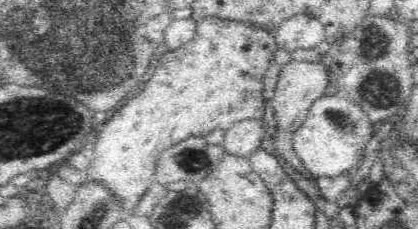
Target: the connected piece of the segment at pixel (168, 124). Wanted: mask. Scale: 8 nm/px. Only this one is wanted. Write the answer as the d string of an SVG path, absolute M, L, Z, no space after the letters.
M221 17L202 18L197 22L195 39L181 47L168 51L159 60L153 78L147 82L143 92L137 92L117 114L105 122L95 144L95 158L87 180L103 182L103 186L119 198L125 212L133 212L139 200L155 182L155 158L164 150L191 137L206 137L213 130L229 130L242 119L264 116L264 77L274 62L276 38L265 30L255 29L249 24L241 24Z

